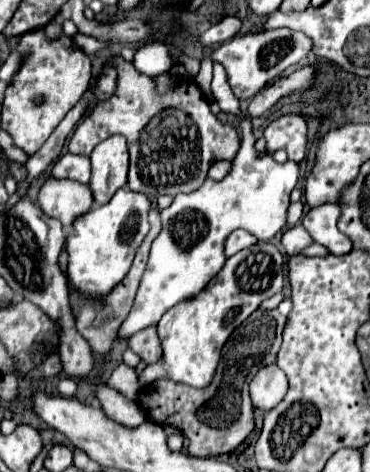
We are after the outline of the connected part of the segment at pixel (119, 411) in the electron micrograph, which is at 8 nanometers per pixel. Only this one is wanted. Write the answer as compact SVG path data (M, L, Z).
M105 383L95 385L95 395L101 401L101 409L109 419L125 427L137 427L145 421L145 413L141 411L141 407L137 407L137 403L131 403L121 393L107 387Z

